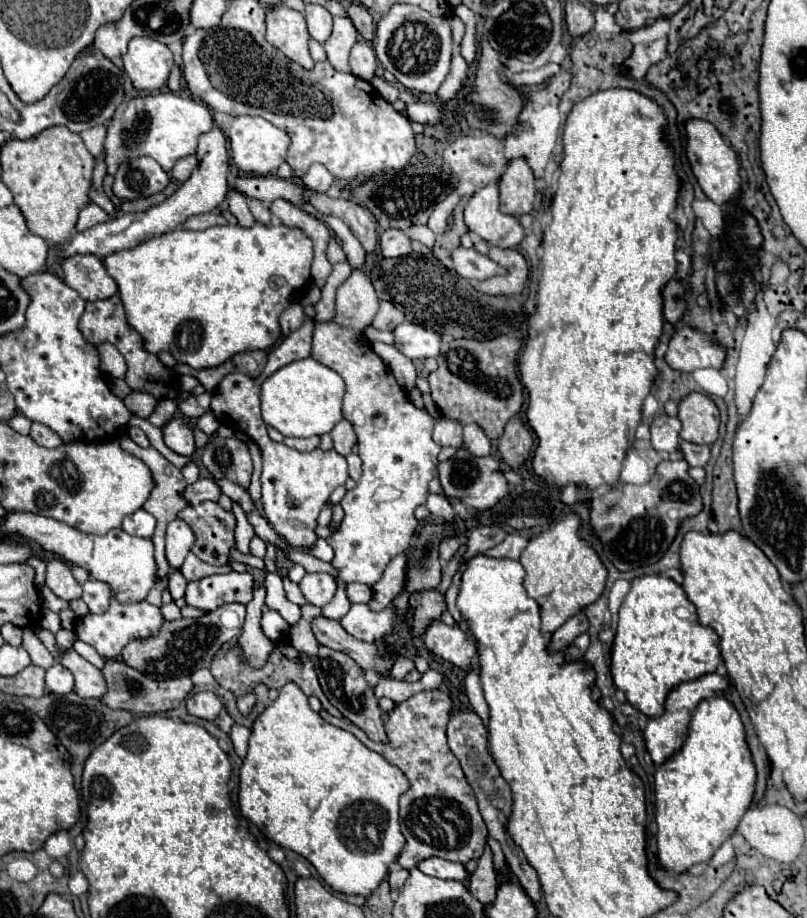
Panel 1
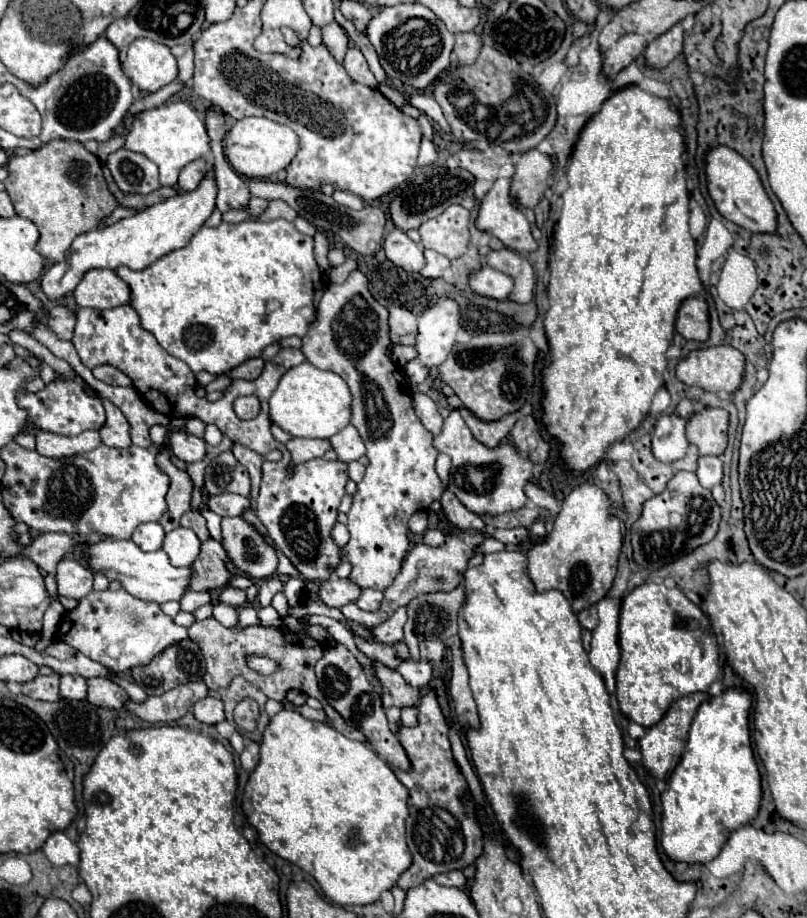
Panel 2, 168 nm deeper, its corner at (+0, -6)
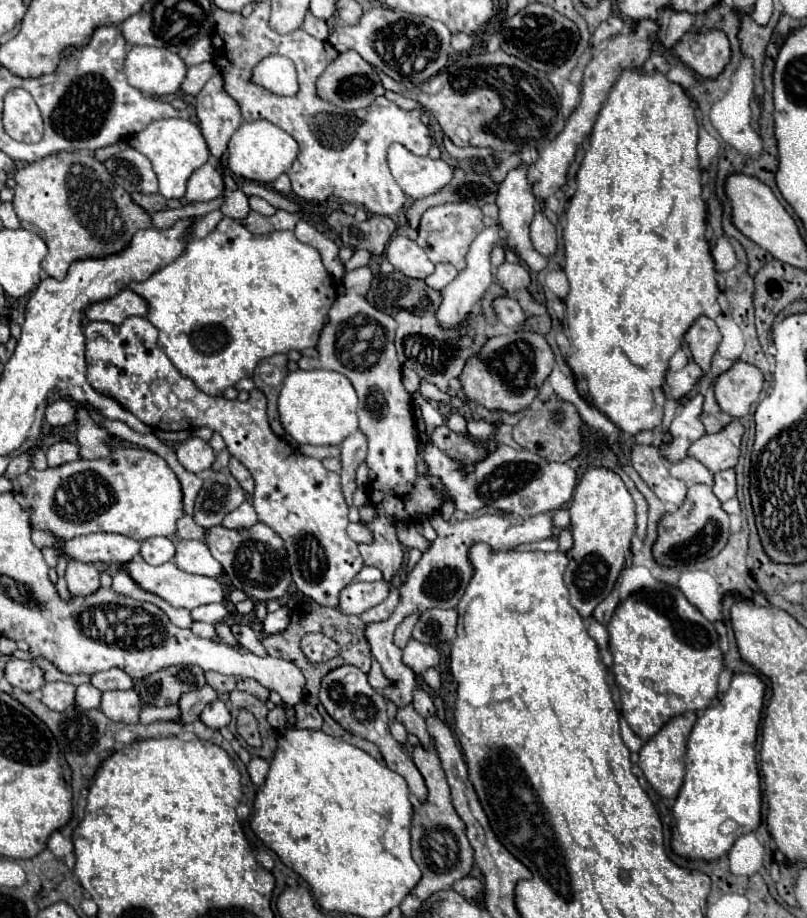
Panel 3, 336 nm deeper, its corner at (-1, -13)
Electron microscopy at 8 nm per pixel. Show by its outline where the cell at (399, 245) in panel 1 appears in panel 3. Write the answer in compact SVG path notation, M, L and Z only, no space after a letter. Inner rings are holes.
M395 235L387 245L387 261L411 279L425 279L433 273L435 265L429 261L425 251L405 235Z

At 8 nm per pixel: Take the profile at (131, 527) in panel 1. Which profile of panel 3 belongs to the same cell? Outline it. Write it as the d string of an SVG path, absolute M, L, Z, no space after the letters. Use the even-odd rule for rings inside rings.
M151 537L141 543L141 553L139 553L149 565L163 565L173 559L175 555L175 545L171 543L169 537Z

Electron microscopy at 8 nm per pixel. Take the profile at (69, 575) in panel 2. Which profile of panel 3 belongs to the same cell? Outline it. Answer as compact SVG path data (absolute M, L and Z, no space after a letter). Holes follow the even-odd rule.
M69 561L65 579L69 585L71 597L87 597L99 589L99 571L93 563Z

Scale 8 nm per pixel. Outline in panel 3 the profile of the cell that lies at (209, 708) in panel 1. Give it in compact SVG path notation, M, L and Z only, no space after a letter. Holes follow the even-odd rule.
M215 701L215 703L209 703L203 713L201 713L201 721L209 727L209 729L221 729L225 725L229 725L231 721L231 713L227 709L227 705L223 701Z

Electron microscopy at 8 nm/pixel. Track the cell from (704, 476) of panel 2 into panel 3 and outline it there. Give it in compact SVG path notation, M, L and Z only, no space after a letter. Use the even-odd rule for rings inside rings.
M727 469L727 471L717 471L713 475L713 495L719 501L727 501L731 497L735 497L735 469Z

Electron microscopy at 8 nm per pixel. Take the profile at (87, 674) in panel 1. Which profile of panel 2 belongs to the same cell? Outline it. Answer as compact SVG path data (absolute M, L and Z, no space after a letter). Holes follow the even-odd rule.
M90 678L88 680L88 700L90 704L98 704L100 708L110 708L110 710L120 710L126 706L130 700L126 690L118 686L112 680L102 680L102 678Z

